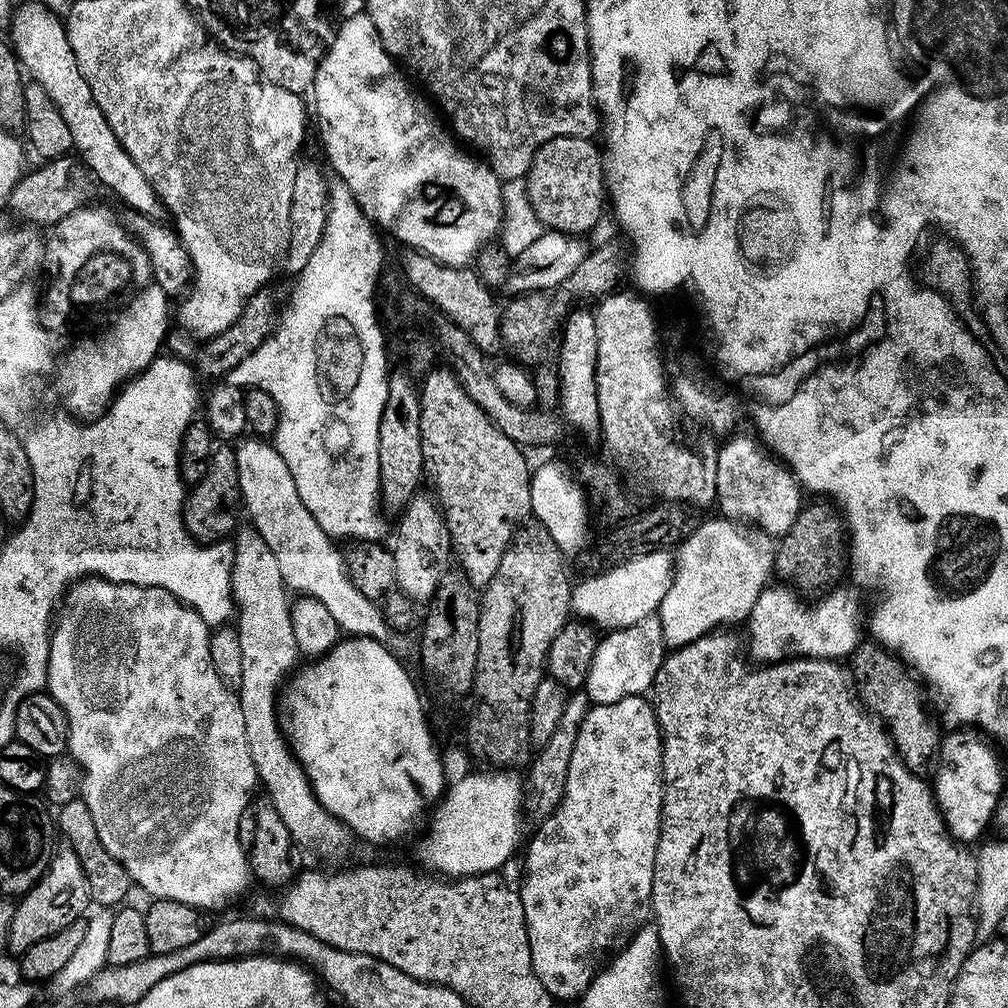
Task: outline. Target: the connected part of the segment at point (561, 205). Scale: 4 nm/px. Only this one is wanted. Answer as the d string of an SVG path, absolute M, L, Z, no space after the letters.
M560 135L540 144L524 177L527 197L541 225L553 232L585 234L606 212L603 153L589 137Z

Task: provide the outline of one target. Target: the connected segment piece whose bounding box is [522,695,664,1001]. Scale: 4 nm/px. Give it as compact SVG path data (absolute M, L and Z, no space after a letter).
M638 695L624 697L609 705L592 704L578 730L577 742L570 755L564 796L552 814L537 827L540 829L536 837L528 844L528 859L523 861L522 870L554 870L556 874L570 872L570 898L574 902L576 896L576 900L584 904L572 904L570 908L572 912L580 908L586 910L586 920L562 920L564 924L576 924L576 936L554 936L554 944L528 944L534 974L557 1001L583 996L598 969L609 959L607 950L594 946L610 944L614 938L621 941L631 938L649 919L654 854L658 850L660 811L664 805L663 749L664 741L651 699Z

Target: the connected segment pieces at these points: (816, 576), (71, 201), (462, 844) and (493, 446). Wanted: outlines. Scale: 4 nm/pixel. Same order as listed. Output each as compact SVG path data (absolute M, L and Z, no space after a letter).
M808 502L801 507L790 530L787 530L775 545L773 558L775 575L777 577L780 575L785 585L797 590L831 589L837 583L835 580L846 572L846 534L842 529L837 509L828 502L816 503L820 504Z
M72 154L45 161L38 166L32 172L30 170L22 174L6 202L18 215L49 228L67 214L87 205L93 181L83 161Z
M487 769L484 773L474 772L458 779L447 787L440 803L433 809L432 830L418 848L419 860L437 875L451 879L461 876L477 876L482 873L497 871L513 854L520 842L522 820L518 812L524 808L524 782L512 772L513 769Z
M433 367L419 385L420 390L420 438L422 440L422 458L424 472L432 479L431 491L440 505L444 516L444 525L448 528L448 539L454 560L473 587L482 590L494 578L498 562L512 537L512 529L531 513L530 502L530 467L523 456L521 445L516 444L466 394L460 385L460 378L451 367Z

